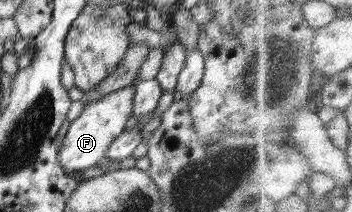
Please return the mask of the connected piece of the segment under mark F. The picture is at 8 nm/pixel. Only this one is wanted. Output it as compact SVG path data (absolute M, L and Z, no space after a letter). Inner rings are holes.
M128 85L85 104L80 116L70 122L69 129L59 149L59 164L68 175L79 176L84 169L96 167L102 159L107 161L110 144L126 129L127 121L133 116L134 85Z

